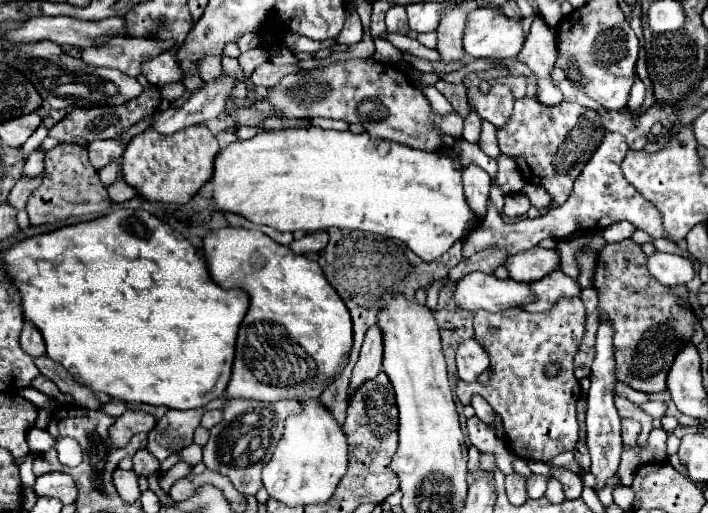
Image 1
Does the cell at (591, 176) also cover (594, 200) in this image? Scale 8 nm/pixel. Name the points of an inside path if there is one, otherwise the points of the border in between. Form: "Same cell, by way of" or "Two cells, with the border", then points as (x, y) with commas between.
Same cell, by way of (588, 188)

